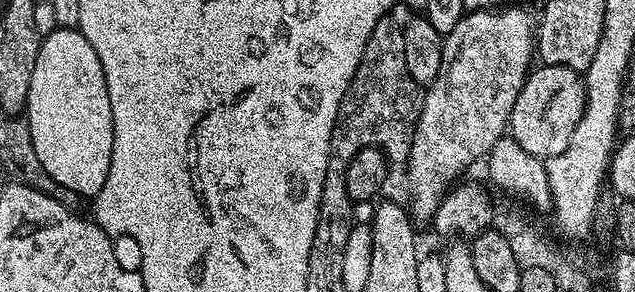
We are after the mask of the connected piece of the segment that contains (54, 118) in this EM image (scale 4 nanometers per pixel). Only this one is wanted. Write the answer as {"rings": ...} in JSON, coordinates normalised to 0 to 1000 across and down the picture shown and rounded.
{"rings":[[[90,92],[66,127],[60,202],[54,216],[54,257],[47,257],[41,411],[54,521],[66,555],[66,572],[72,572],[79,613],[85,613],[85,627],[98,627],[98,640],[110,640],[110,654],[123,654],[128,682],[150,678],[151,661],[161,654],[161,627],[167,627],[167,599],[173,586],[180,421],[173,394],[173,325],[167,312],[161,216],[154,216],[154,182],[126,116],[124,96]]]}

